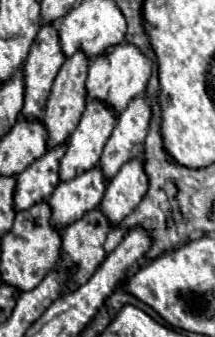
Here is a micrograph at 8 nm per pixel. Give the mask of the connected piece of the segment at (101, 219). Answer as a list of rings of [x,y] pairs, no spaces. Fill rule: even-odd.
[[[97,207],[87,211],[81,219],[73,221],[63,229],[63,255],[61,263],[75,263],[79,271],[75,271],[73,285],[85,283],[95,269],[105,259],[105,239],[111,231],[111,221]]]

